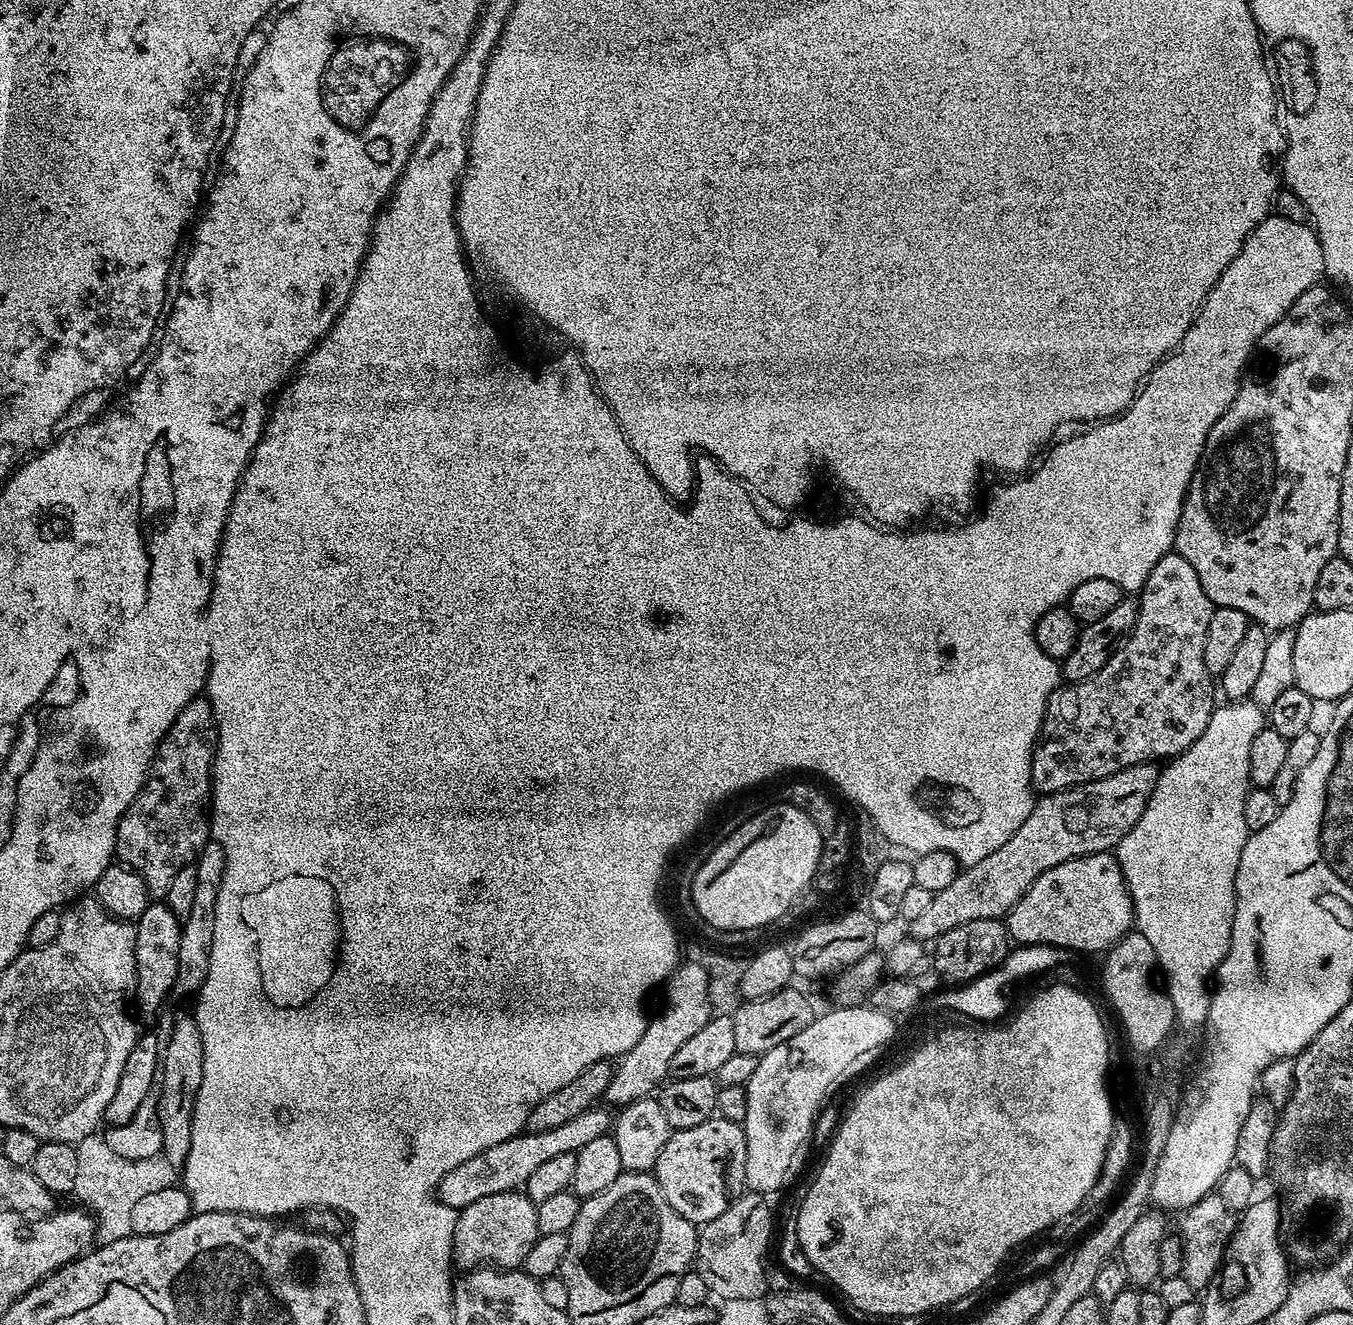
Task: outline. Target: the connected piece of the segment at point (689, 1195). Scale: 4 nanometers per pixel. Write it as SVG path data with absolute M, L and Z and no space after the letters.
M715 1115L699 1126L675 1129L666 1146L662 1146L662 1154L658 1154L654 1175L662 1194L666 1194L666 1202L670 1202L682 1218L697 1226L708 1224L746 1191L746 1134L743 1127Z

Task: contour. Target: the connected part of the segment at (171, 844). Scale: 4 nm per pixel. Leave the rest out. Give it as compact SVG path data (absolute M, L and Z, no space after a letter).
M206 698L186 702L182 714L174 718L174 726L166 730L156 748L152 765L148 767L148 776L144 780L144 789L137 794L134 802L128 804L118 822L115 859L142 874L149 897L167 897L178 870L189 867L210 843L210 816L206 809L212 795L212 759L216 756L217 744L218 725L212 704Z

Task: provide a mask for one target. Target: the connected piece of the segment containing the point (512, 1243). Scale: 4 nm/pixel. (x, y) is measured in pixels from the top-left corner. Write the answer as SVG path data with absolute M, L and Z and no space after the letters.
M520 1190L489 1194L459 1209L454 1226L452 1259L455 1267L460 1270L485 1266L516 1270L523 1265L526 1254L530 1254L530 1246L534 1246L539 1236L538 1210L529 1196Z

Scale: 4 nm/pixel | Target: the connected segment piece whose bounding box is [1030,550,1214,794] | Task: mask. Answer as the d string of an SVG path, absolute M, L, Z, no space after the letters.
M1175 550L1158 558L1158 566L1154 566L1154 570L1150 570L1150 578L1146 578L1143 588L1138 593L1138 603L1140 605L1138 618L1134 622L1131 632L1128 633L1128 640L1112 655L1110 662L1106 662L1106 666L1102 666L1102 670L1098 670L1098 674L1094 674L1089 680L1065 683L1063 686L1055 688L1050 694L1044 721L1040 727L1040 738L1032 748L1030 774L1033 789L1037 793L1061 792L1091 780L1106 778L1118 770L1135 764L1168 762L1182 755L1186 749L1194 746L1194 742L1198 742L1198 738L1202 738L1202 730L1206 730L1214 711L1214 703L1212 704L1214 677L1206 670L1206 658L1202 658L1206 647L1206 630L1210 626L1210 614L1214 606L1210 602L1206 590L1202 590L1202 582L1198 582L1198 574L1194 574L1194 566L1190 566L1190 562L1186 562L1186 558L1182 558L1182 554L1178 554Z

